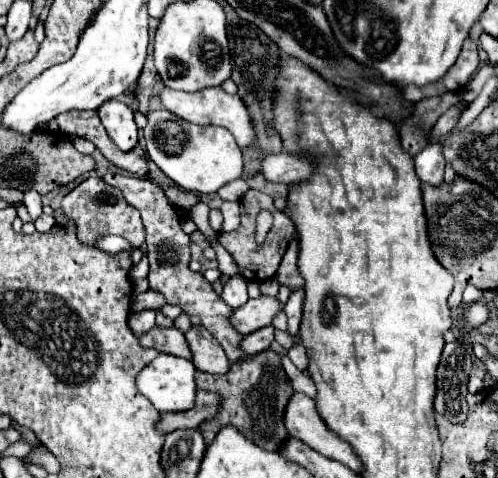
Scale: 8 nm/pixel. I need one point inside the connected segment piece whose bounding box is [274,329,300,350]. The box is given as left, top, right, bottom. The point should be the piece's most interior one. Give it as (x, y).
(283, 338)

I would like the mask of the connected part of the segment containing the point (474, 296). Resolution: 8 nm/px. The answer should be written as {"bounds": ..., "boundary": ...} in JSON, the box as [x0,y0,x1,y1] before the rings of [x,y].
{"bounds":[460,286,482,312],"boundary":[[[468,286],[466,290],[464,290],[464,298],[462,298],[462,304],[460,304],[460,312],[464,312],[470,304],[474,304],[476,300],[480,300],[482,298],[482,290],[478,290],[478,288],[474,288],[474,286]]]}

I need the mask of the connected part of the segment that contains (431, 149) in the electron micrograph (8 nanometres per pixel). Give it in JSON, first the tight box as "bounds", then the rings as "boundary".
{"bounds":[416,142,444,186],"boundary":[[[434,142],[428,144],[418,156],[416,156],[416,174],[422,182],[428,182],[432,186],[440,184],[444,180],[444,154],[442,154],[442,144]]]}

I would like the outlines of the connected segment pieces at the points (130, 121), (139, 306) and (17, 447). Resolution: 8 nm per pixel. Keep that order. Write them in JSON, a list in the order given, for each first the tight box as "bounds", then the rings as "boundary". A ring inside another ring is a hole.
[{"bounds":[98,100,138,150],"boundary":[[[108,100],[98,108],[100,120],[108,136],[120,150],[130,150],[138,142],[138,126],[134,122],[134,110],[118,100]]]},{"bounds":[132,290,164,312],"boundary":[[[146,290],[142,294],[134,294],[132,298],[132,312],[142,312],[142,310],[160,310],[164,306],[164,296],[154,290]]]},{"bounds":[6,440,32,458],"boundary":[[[18,440],[18,442],[14,442],[14,444],[6,450],[6,456],[20,456],[20,458],[24,458],[30,450],[32,450],[32,446],[30,446],[28,442]]]}]

